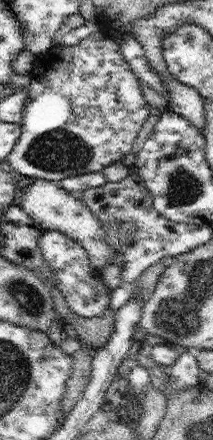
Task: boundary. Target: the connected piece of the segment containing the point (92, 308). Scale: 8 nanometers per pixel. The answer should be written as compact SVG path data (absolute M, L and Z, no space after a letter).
M43 231L40 233L40 251L46 265L54 273L57 287L65 296L65 303L76 315L83 318L100 316L110 305L109 286L104 284L100 271L92 268L90 257L76 241L71 240L60 231Z

